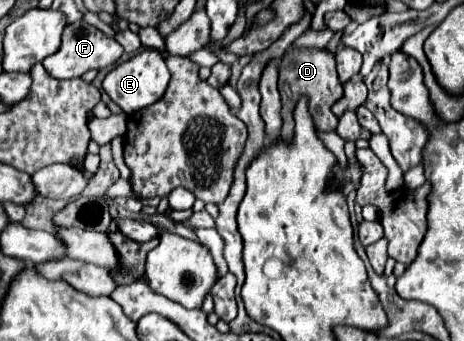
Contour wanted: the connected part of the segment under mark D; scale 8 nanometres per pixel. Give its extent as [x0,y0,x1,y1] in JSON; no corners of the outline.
[279,49,343,141]

